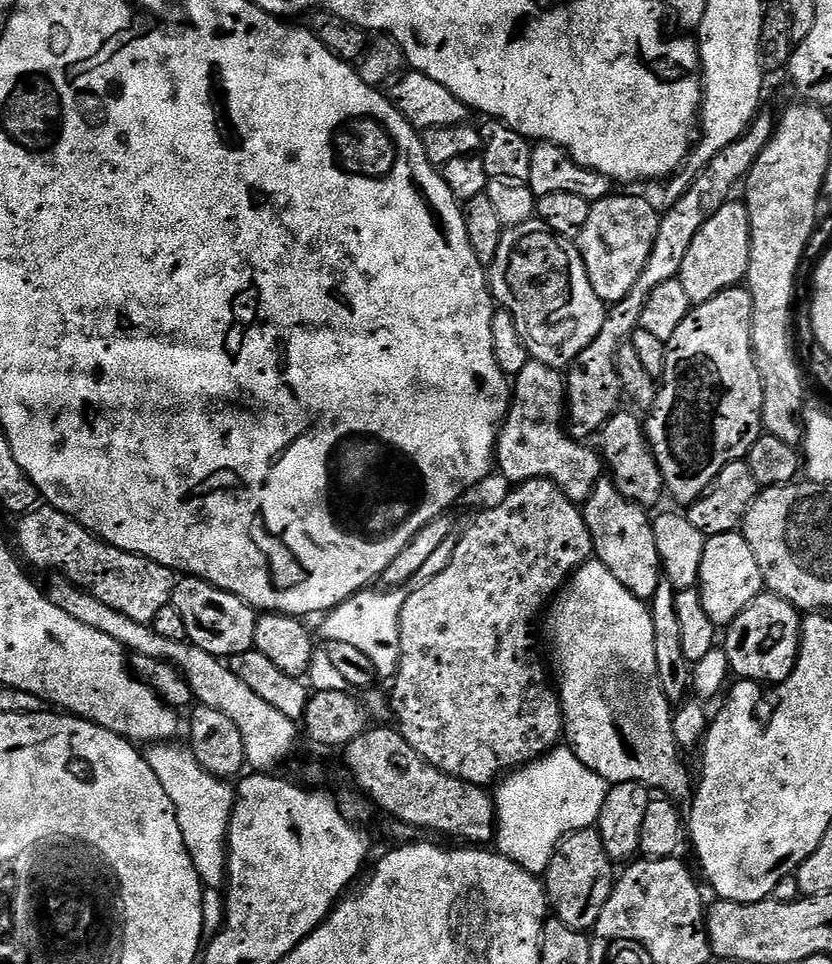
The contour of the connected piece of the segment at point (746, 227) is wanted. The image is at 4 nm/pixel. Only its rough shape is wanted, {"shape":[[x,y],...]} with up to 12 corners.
{"shape":[[729,202],[694,234],[678,279],[693,305],[747,277],[750,218]]}

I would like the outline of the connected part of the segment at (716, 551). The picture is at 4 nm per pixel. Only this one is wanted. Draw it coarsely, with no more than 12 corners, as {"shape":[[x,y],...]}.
{"shape":[[739,531],[705,539],[698,591],[731,624],[765,591]]}

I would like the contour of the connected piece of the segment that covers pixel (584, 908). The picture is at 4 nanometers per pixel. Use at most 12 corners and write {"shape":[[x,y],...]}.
{"shape":[[599,831],[561,840],[542,879],[555,919],[595,929],[614,862]]}

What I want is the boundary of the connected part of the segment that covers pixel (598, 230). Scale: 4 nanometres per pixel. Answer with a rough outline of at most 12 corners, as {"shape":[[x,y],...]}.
{"shape":[[640,196],[592,204],[578,247],[605,305],[630,294],[661,213]]}

